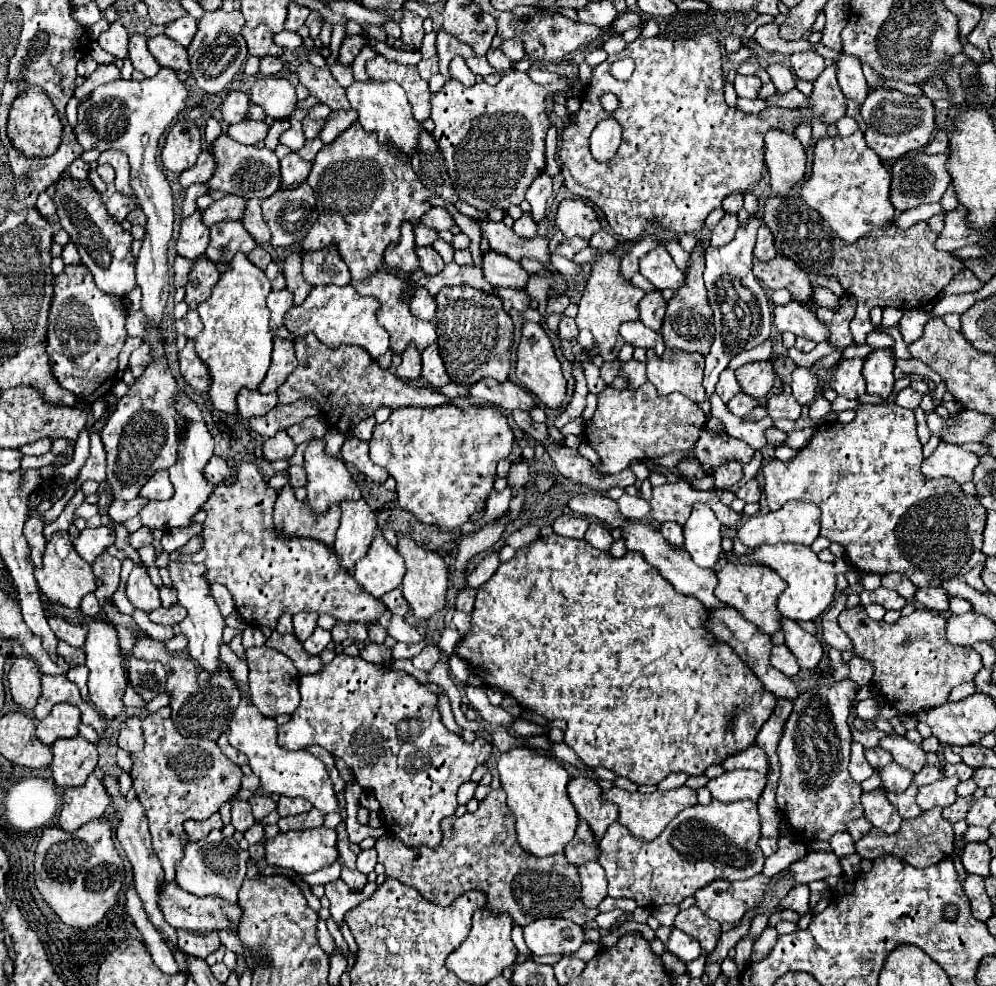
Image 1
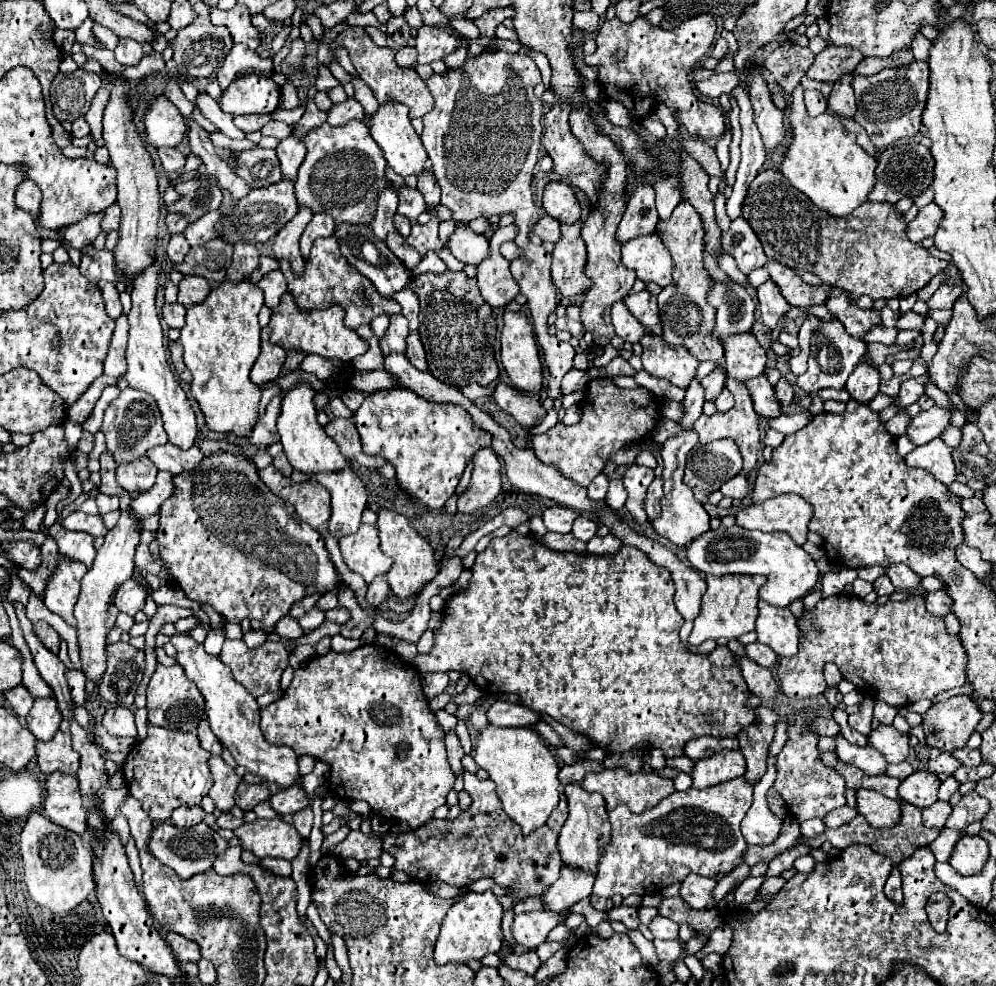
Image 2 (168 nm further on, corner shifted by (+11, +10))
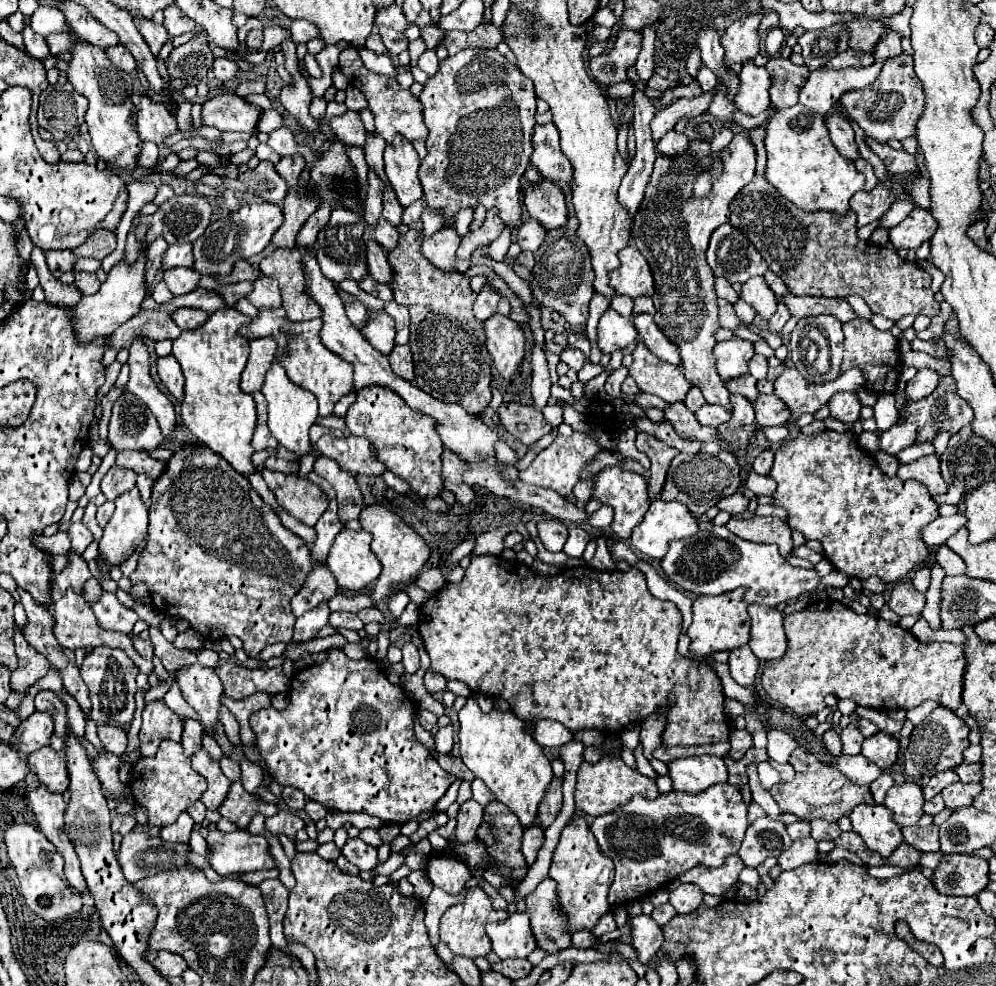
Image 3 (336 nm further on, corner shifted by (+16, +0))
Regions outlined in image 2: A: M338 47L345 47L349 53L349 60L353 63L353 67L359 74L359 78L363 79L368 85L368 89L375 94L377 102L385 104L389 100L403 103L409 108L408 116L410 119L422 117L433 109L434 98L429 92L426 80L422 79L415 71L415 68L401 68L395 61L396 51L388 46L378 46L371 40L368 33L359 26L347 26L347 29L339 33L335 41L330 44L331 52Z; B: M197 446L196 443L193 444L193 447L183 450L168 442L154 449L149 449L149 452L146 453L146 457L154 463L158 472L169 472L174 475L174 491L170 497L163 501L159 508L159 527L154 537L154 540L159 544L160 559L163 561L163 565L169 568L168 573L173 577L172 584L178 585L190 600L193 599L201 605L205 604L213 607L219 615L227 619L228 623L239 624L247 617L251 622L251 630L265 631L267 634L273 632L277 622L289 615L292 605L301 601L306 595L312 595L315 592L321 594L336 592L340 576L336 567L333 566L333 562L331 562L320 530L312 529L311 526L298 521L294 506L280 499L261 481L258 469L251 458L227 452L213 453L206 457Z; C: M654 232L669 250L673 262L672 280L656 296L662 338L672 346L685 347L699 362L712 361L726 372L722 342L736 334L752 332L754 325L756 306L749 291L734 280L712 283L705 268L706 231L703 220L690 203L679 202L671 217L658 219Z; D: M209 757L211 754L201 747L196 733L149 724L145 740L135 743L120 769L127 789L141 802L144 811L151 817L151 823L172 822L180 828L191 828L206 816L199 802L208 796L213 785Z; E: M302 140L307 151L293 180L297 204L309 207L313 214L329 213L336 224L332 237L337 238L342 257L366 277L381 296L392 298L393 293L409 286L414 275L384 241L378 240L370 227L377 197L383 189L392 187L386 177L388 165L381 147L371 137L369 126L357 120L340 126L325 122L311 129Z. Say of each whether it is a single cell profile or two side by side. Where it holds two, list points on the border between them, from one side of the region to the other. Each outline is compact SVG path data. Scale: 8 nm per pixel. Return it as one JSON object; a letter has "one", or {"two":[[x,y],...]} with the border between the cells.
{"A":"one","B":{"two":[[205,457],[190,471],[178,472],[174,475]]},"C":{"two":[[711,282],[707,292],[707,299],[715,312],[712,333],[722,341]]},"D":{"two":[[198,804],[181,804],[171,814],[170,821]]},"E":{"two":[[336,224],[346,221],[349,223],[364,223],[369,226]]}}

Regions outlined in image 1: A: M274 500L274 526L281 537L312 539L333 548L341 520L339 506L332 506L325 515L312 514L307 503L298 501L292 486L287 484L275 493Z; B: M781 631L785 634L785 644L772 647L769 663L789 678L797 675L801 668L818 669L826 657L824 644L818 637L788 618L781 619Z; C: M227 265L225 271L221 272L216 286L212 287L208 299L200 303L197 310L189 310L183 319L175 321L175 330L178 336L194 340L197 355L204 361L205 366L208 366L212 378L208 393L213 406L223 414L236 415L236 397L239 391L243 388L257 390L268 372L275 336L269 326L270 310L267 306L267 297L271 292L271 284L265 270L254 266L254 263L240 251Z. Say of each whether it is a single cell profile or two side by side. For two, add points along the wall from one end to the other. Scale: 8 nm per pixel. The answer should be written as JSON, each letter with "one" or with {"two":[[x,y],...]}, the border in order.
{"A":"one","B":{"two":[[785,644],[795,657],[800,668]]},"C":{"two":[[197,310],[202,328],[194,339]]}}

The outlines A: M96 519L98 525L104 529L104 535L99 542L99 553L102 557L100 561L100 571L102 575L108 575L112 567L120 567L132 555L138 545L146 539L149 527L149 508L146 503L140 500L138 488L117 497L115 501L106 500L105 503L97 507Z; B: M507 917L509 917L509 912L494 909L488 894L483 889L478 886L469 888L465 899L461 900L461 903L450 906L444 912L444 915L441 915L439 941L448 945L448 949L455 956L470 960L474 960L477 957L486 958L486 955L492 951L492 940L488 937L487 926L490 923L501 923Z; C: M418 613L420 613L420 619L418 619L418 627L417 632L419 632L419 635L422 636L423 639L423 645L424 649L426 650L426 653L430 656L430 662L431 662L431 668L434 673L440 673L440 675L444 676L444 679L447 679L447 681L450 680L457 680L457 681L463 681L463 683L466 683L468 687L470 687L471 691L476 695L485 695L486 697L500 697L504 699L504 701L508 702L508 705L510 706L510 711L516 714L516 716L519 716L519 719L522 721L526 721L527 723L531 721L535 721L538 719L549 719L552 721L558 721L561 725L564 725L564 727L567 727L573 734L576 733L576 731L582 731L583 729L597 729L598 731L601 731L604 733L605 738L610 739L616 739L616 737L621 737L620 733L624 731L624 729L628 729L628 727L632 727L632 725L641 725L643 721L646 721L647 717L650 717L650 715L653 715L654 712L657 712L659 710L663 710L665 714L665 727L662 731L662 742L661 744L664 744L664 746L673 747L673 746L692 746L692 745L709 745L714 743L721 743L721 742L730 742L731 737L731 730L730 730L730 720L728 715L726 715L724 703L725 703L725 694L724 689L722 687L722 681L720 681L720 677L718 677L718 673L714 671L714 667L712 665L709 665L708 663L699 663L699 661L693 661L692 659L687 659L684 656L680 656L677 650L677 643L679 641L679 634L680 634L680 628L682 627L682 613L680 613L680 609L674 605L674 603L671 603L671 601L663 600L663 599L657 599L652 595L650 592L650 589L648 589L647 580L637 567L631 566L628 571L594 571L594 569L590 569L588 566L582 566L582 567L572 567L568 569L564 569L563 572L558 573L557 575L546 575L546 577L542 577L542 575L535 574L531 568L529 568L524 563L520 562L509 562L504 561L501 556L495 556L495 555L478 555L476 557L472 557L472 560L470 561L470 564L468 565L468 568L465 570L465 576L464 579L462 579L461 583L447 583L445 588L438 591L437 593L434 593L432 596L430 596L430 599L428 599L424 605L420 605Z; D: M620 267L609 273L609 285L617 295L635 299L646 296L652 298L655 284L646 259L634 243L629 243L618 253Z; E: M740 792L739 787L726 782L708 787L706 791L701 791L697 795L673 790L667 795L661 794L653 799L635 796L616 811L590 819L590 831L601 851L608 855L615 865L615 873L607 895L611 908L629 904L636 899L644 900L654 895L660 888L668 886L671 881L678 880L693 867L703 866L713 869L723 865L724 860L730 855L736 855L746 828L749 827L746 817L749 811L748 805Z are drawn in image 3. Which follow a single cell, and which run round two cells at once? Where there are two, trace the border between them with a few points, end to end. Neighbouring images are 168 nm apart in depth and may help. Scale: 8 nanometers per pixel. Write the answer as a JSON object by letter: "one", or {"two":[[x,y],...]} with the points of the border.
{"A":{"two":[[115,501],[113,512],[103,527]]},"B":"one","C":"one","D":"one","E":"one"}

